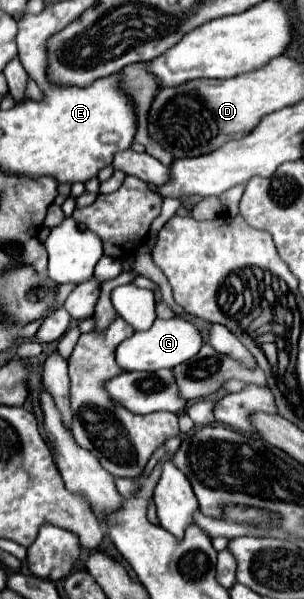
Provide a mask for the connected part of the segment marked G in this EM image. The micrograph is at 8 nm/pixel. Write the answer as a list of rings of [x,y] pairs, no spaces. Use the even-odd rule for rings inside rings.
[[[178,316],[170,320],[156,318],[152,328],[134,332],[130,338],[118,344],[116,362],[124,372],[154,372],[160,368],[174,368],[176,364],[186,362],[188,358],[198,354],[200,346],[202,346],[202,336],[192,322]]]

